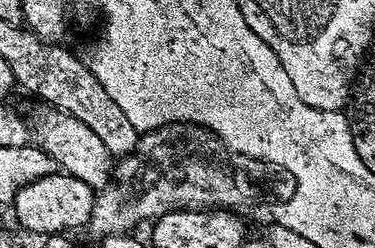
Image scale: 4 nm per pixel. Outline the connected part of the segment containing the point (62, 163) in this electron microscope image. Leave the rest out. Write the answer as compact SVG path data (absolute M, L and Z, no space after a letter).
M46 104L38 108L39 115L29 122L34 145L47 153L62 173L72 174L77 180L85 180L85 184L93 188L106 187L113 178L113 159L105 144L101 144L101 139L90 128L85 128L81 120L69 116L64 110Z

